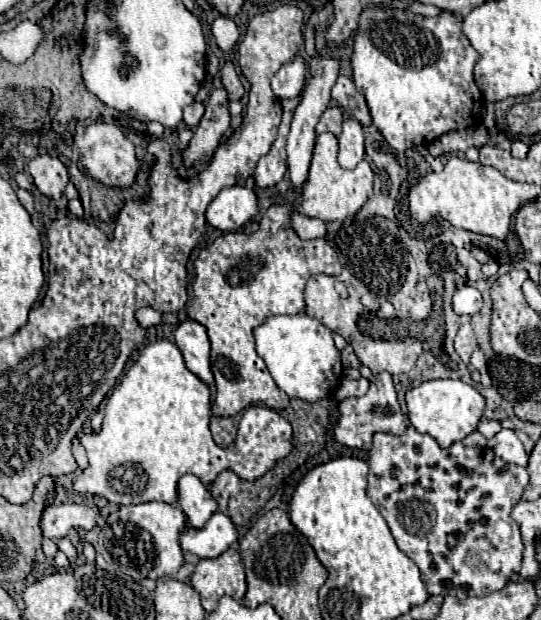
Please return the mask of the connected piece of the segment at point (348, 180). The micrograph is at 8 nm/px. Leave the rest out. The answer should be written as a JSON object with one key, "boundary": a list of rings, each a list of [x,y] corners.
{"boundary":[[[326,132],[316,138],[312,166],[310,166],[310,178],[304,184],[302,190],[302,202],[300,212],[310,218],[320,218],[324,222],[342,222],[348,216],[354,216],[364,202],[372,196],[374,186],[374,172],[366,160],[362,160],[354,170],[344,170],[338,160],[338,140],[334,134]]]}

